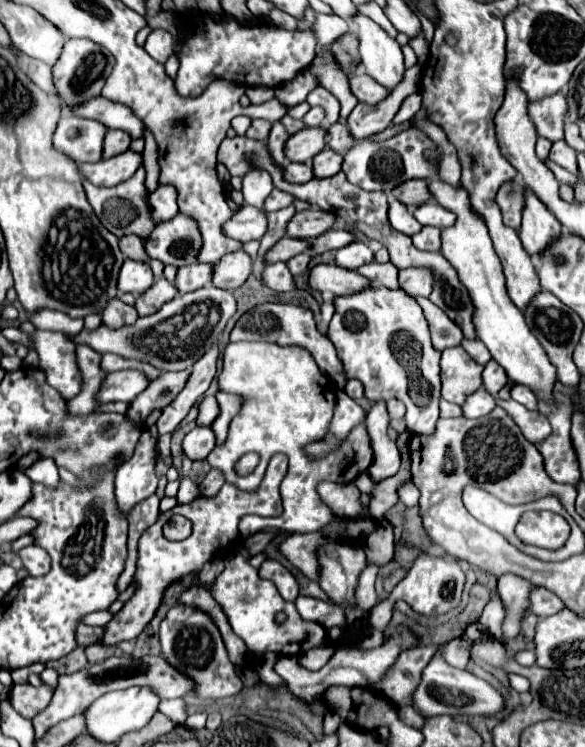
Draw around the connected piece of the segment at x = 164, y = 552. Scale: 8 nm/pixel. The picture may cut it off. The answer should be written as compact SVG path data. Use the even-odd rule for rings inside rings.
M275 454L271 458L271 462L267 466L267 472L265 472L265 478L263 478L257 490L245 492L245 490L239 490L233 484L223 484L223 488L217 492L217 496L211 496L211 498L197 496L189 504L177 504L169 512L161 512L159 518L157 518L157 522L153 526L149 526L143 532L141 540L139 540L139 560L137 560L137 572L135 572L139 588L133 594L133 598L129 602L125 602L125 606L105 626L103 644L115 646L121 640L133 640L133 638L137 638L147 628L147 624L155 618L157 608L163 602L163 594L165 594L165 590L171 584L181 582L187 576L197 576L201 572L203 564L209 562L209 560L213 560L215 552L219 552L221 548L233 546L239 541L240 532L238 524L243 516L247 516L247 514L255 514L263 517L280 516L283 512L283 507L279 487L287 473L287 468L287 456ZM179 512L193 522L193 532L191 532L191 536L187 540L171 542L171 540L163 538L161 528L163 528L163 524L173 514L179 514Z

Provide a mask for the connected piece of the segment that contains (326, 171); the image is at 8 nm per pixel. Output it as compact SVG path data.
M327 148L321 154L317 154L317 158L313 158L313 172L317 178L327 178L337 174L341 170L341 164L343 164L343 156Z

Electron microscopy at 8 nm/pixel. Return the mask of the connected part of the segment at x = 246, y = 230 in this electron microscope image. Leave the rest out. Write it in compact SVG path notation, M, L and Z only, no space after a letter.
M241 206L239 212L223 226L223 230L227 236L239 242L261 240L267 232L267 214L253 206Z

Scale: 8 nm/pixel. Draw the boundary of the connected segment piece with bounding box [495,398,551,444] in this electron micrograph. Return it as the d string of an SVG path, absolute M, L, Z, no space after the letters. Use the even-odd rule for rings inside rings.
M497 398L495 402L497 402L497 406L501 406L513 418L513 422L521 428L523 436L529 442L533 442L533 444L541 442L543 438L547 438L551 434L551 426L549 426L549 420L545 418L545 414L541 414L537 410L531 412L531 410L527 410L525 406L521 406L515 400Z

